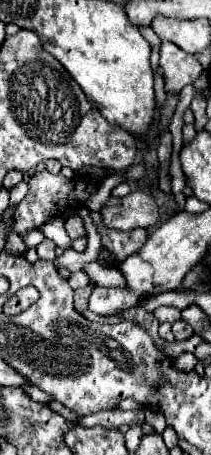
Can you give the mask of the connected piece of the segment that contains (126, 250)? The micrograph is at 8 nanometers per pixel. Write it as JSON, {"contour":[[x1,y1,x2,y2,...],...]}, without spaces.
{"contour":[[89,212,93,224,97,226,97,232,101,236,101,244,103,248,107,248,107,252,111,252,111,256,115,256,115,264,119,266,127,256,135,254,141,244,147,240,147,230,143,228,135,228,131,232,119,232,119,230,113,230,113,228,107,228,103,224,103,216,99,212]]}

